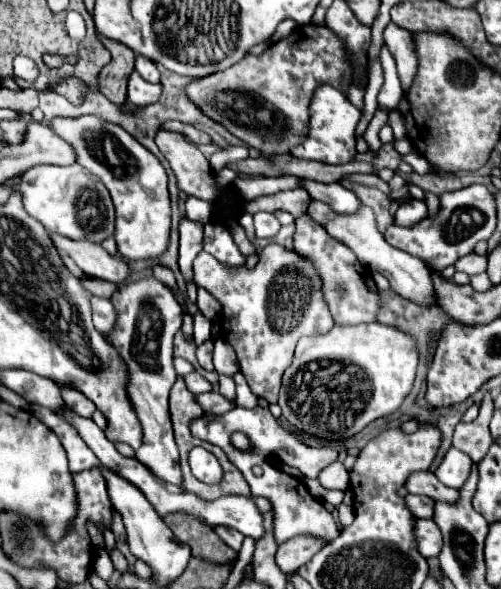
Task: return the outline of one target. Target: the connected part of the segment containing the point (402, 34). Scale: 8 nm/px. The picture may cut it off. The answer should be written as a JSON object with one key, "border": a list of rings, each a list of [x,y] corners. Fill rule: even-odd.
{"border":[[[391,22],[383,32],[383,42],[397,62],[397,72],[399,72],[403,90],[411,88],[411,80],[415,78],[415,68],[417,68],[415,46],[411,44],[411,32],[407,32]]]}

